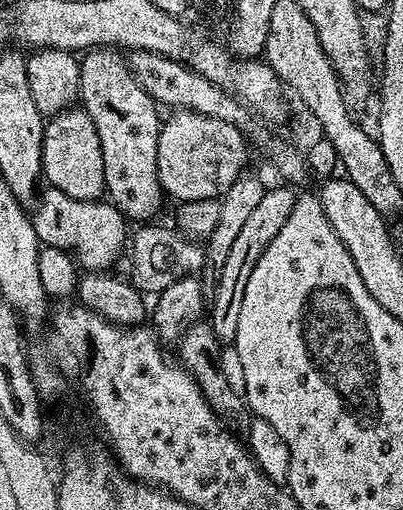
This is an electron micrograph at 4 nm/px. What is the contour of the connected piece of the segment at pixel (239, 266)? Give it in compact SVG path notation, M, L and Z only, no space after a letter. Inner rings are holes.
M278 185L267 188L258 206L250 213L242 228L238 231L237 240L230 249L226 261L220 265L220 277L214 291L214 297L210 299L208 309L208 322L214 329L215 337L221 344L228 345L235 342L238 327L239 310L242 307L242 296L245 293L246 281L257 264L258 257L266 249L266 245L277 236L277 233L285 224L286 218L293 211L293 205L298 198L297 192L291 186ZM212 303L212 307L211 307Z

